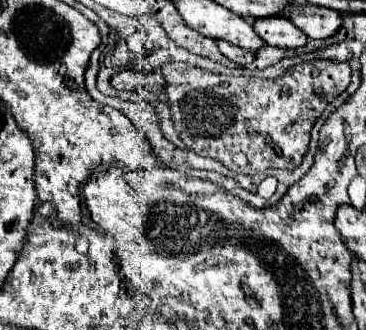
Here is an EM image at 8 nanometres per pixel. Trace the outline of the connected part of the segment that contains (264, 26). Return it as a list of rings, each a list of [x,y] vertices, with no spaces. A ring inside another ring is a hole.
[[[253,19],[253,29],[267,45],[295,49],[307,43],[307,35],[297,31],[289,19]]]

